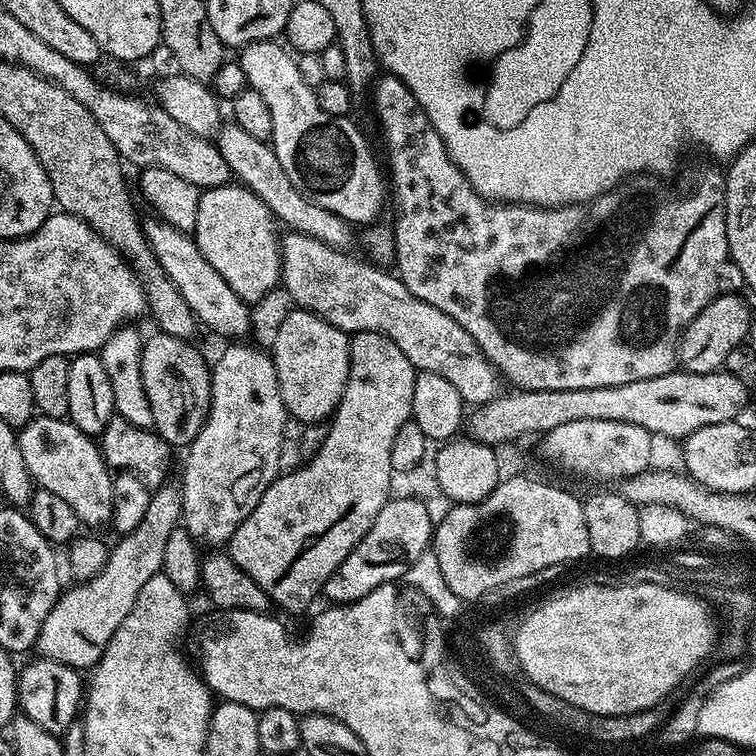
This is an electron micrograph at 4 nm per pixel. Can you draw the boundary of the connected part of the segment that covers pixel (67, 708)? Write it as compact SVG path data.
M35 658L19 669L16 678L16 703L19 711L30 722L38 722L42 730L63 737L77 723L86 699L86 680L75 672L71 663L63 660Z

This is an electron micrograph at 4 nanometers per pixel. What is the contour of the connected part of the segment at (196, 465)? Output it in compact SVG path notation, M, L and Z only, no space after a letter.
M232 342L228 349L217 358L216 364L211 365L212 369L212 405L208 411L206 422L202 426L202 430L194 438L194 442L187 445L184 456L184 473L178 479L178 487L180 490L180 510L182 513L183 531L190 533L192 539L197 545L212 544L208 546L224 546L232 539L232 536L238 530L238 526L242 526L242 522L254 510L254 506L258 506L258 502L262 498L262 494L270 485L275 482L277 476L281 475L280 455L284 452L284 423L289 423L290 417L284 410L282 402L282 394L278 386L278 374L276 367L272 361L271 355L267 351L264 352L260 348L251 348L250 345L244 344L248 342Z

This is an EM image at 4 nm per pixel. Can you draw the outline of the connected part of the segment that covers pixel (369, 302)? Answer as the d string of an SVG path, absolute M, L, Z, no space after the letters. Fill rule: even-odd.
M285 231L280 242L280 274L282 288L292 295L293 305L318 313L323 320L343 332L378 332L390 338L394 346L398 346L398 350L402 350L402 354L410 358L417 372L429 372L447 378L457 388L458 394L462 394L465 405L479 406L501 395L500 373L488 361L486 354L482 354L478 342L474 342L474 338L470 338L470 334L466 334L466 330L462 330L462 326L458 326L458 322L454 322L450 314L438 310L438 306L430 306L422 298L406 290L399 275L348 255L352 254L326 246L326 242L318 242L318 238L310 238L301 232Z

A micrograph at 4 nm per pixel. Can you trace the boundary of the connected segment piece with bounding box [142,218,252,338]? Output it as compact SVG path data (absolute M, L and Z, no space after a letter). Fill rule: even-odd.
M151 218L152 220L144 220L142 227L148 245L154 250L154 258L158 258L158 266L162 266L164 276L170 278L170 282L174 282L174 286L178 290L178 294L182 294L182 298L186 298L186 306L190 306L190 310L196 315L197 321L201 325L204 324L212 332L217 332L220 336L232 336L228 338L244 338L248 331L252 328L252 316L249 305L245 304L242 298L238 298L238 294L234 294L234 290L230 290L230 286L226 286L226 278L222 278L222 274L218 274L214 270L214 266L210 266L210 262L206 262L206 258L202 258L202 250L198 250L195 239L189 233L178 230L174 226L165 224L159 218Z

